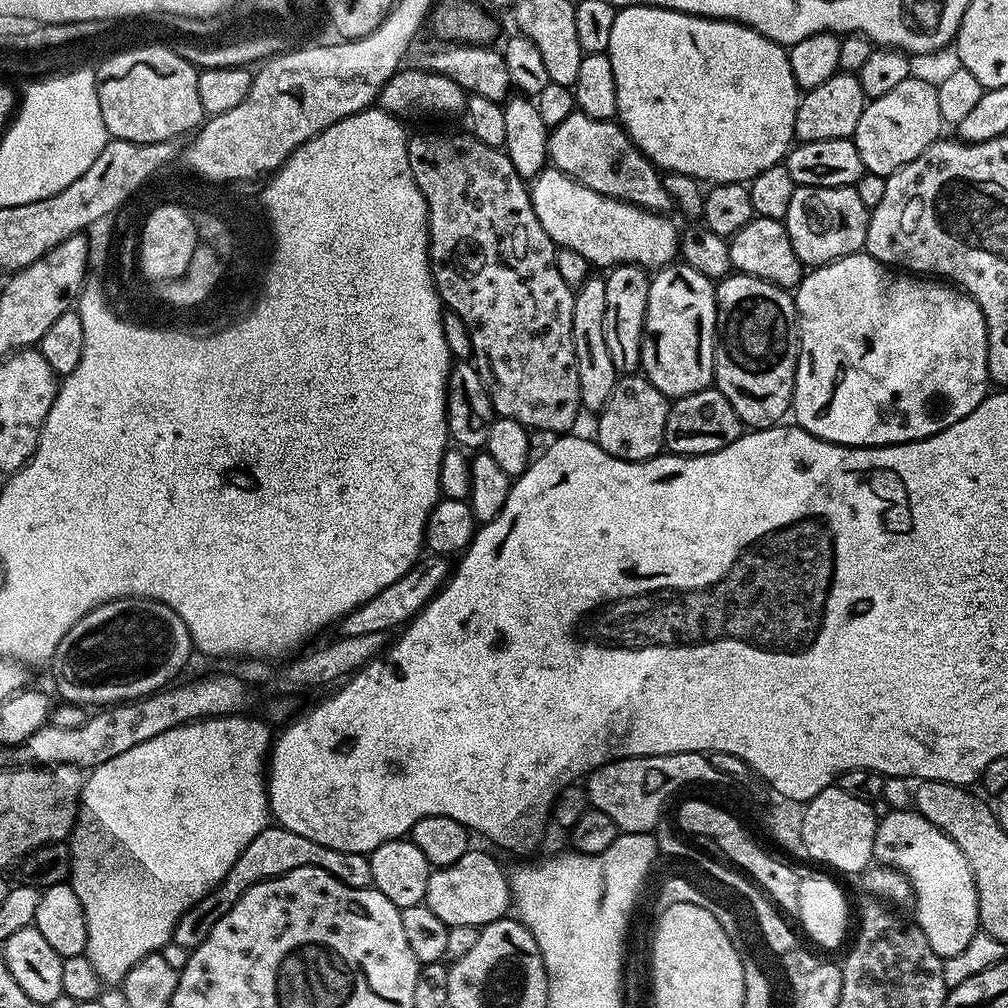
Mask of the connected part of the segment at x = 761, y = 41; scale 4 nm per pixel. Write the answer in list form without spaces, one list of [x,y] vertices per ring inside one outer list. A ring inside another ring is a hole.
[[[634,6],[617,11],[606,54],[610,58],[610,66],[614,66],[616,116],[619,123],[634,142],[634,146],[638,146],[638,150],[649,162],[655,164],[661,173],[690,174],[690,178],[707,182],[709,185],[742,184],[762,174],[762,170],[781,163],[788,155],[789,148],[793,147],[796,135],[794,118],[800,105],[802,90],[794,82],[794,70],[790,70],[788,48],[758,34],[758,30],[748,28],[745,24],[736,24],[732,20],[709,20],[707,16],[691,16],[669,8]]]

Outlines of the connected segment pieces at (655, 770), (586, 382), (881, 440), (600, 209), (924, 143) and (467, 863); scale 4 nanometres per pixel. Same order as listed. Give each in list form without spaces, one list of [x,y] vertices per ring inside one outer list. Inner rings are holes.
[[[698,752],[627,756],[621,760],[611,760],[610,763],[588,773],[586,791],[589,805],[602,810],[602,814],[614,818],[617,829],[621,833],[651,833],[660,818],[665,815],[664,803],[683,784],[692,784],[695,780],[717,779],[717,776],[716,769],[709,764],[709,757]]]
[[[600,274],[589,275],[588,281],[574,292],[574,314],[572,315],[572,341],[574,342],[574,358],[578,366],[578,386],[580,387],[580,406],[583,411],[599,414],[606,406],[610,394],[614,390],[618,373],[614,366],[614,358],[610,358],[610,350],[606,346],[606,334],[602,330],[602,321],[606,315],[606,282]]]
[[[861,250],[855,252],[852,256],[843,256],[837,260],[832,260],[828,264],[821,264],[813,267],[811,271],[805,275],[800,281],[794,292],[796,302],[796,319],[798,321],[798,355],[796,357],[796,381],[793,382],[793,396],[791,411],[795,414],[795,423],[799,427],[804,428],[811,436],[816,436],[820,440],[827,440],[830,444],[843,444],[849,448],[874,448],[886,444],[905,444],[911,440],[924,440],[928,436],[938,434],[942,430],[946,430],[950,426],[954,426],[954,422],[958,422],[962,418],[966,418],[966,414],[974,411],[985,396],[989,395],[990,377],[988,375],[988,331],[986,330],[986,322],[982,310],[978,306],[978,302],[974,302],[967,292],[953,286],[948,282],[941,282],[936,278],[921,278],[916,274],[897,274],[889,265],[878,262],[873,256]]]
[[[546,166],[538,175],[531,177],[528,196],[532,199],[534,214],[538,214],[538,222],[542,222],[542,230],[561,248],[578,250],[589,265],[596,264],[600,270],[611,270],[617,264],[639,264],[645,270],[659,270],[677,259],[680,250],[680,232],[668,221],[667,215],[639,208],[636,204],[628,204],[624,200],[615,200],[606,194],[598,194],[598,190],[590,190],[590,186],[579,184],[572,176],[562,170]]]
[[[916,79],[901,82],[896,89],[890,90],[890,94],[882,94],[882,98],[865,103],[854,137],[865,172],[886,178],[891,172],[906,166],[906,162],[914,162],[922,150],[941,139],[940,128],[943,129],[945,123],[938,110],[936,84]]]
[[[469,850],[445,868],[435,869],[428,879],[424,902],[449,928],[454,926],[474,926],[481,929],[484,925],[507,917],[513,907],[512,886],[509,873],[488,852]]]

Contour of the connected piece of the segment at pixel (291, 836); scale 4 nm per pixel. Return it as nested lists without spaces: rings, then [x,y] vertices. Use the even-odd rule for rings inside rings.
[[[269,826],[238,854],[234,866],[222,878],[218,887],[213,888],[194,905],[193,908],[187,908],[178,918],[174,926],[174,934],[171,943],[182,946],[189,950],[197,948],[202,942],[206,942],[206,934],[214,930],[214,922],[222,918],[254,886],[263,880],[278,878],[290,870],[298,870],[302,866],[314,866],[330,873],[334,878],[346,882],[346,886],[351,888],[371,888],[372,875],[370,874],[370,862],[368,856],[362,852],[343,852],[334,850],[330,846],[322,846],[318,842],[310,842],[310,838],[302,838],[302,834],[294,834],[294,830],[286,830],[279,826]]]

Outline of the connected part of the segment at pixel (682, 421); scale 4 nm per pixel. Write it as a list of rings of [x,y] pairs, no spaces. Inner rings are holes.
[[[709,386],[694,394],[677,396],[671,401],[666,418],[664,448],[677,456],[714,454],[730,446],[730,442],[734,442],[741,434],[741,422],[730,402],[726,402],[726,394],[722,394],[715,386]]]

